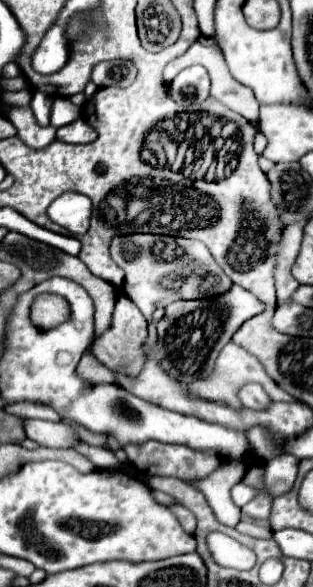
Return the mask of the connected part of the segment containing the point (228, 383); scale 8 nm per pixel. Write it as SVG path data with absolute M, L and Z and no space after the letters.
M228 342L228 344L220 350L220 354L218 354L218 358L216 358L214 376L212 376L212 378L196 380L196 382L186 385L185 388L192 394L192 396L198 398L214 400L214 402L230 404L230 406L240 406L240 404L238 404L238 398L236 398L236 390L238 390L242 384L246 384L246 382L258 382L258 384L262 384L262 386L268 390L268 394L272 396L272 400L286 400L286 402L296 400L296 398L292 398L290 394L282 392L272 380L270 380L270 382L268 382L268 380L270 380L270 378L266 376L262 364L260 364L256 358L252 358L252 354L248 354L244 348L236 346L234 342Z

